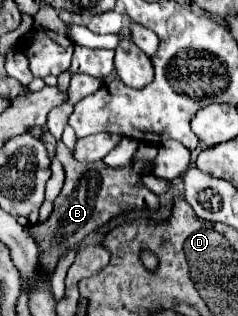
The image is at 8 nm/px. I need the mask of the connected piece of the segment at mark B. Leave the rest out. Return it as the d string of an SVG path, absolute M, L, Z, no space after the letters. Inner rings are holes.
M63 142L57 144L57 158L65 166L65 186L53 202L55 208L51 216L41 226L31 228L35 240L39 240L39 262L45 274L53 274L57 260L65 256L69 248L79 246L89 232L97 230L113 216L133 208L159 208L157 196L143 186L141 176L137 172L133 176L133 168L109 168L101 160L77 162L75 158L69 158L69 148Z

